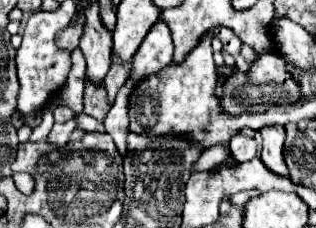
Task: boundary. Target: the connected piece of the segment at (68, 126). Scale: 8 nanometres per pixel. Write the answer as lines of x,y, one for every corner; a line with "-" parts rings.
71,118
69,122
63,122
63,124
57,124
55,122
49,138
55,142
55,146
65,146
69,142
69,136
71,136
71,132
75,128
77,128
77,120
75,118

